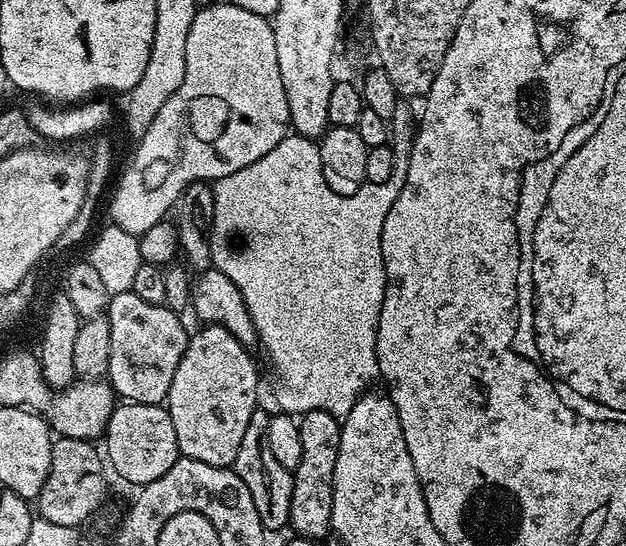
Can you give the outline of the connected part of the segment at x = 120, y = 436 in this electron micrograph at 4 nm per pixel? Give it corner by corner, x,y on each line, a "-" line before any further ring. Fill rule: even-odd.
117,403
116,409
110,414
108,427
104,429
102,448
111,471
113,468
126,483
136,484
135,486
143,486
162,478
162,474
166,474
166,470
170,470
170,466
181,459
178,434
174,434
174,422
164,404

